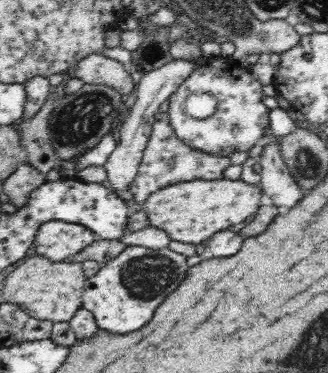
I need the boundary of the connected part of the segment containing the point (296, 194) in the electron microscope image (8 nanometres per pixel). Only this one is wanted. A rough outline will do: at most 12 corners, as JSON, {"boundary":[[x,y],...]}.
{"boundary":[[270,128],[261,136],[261,189],[274,206],[302,198]]}

